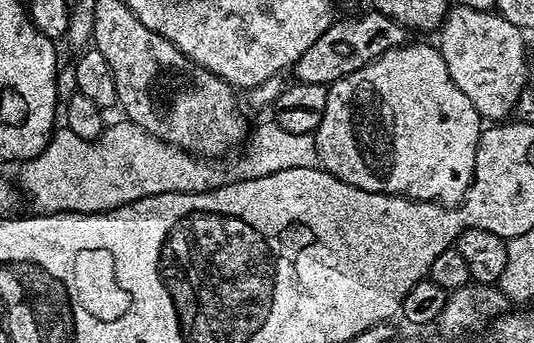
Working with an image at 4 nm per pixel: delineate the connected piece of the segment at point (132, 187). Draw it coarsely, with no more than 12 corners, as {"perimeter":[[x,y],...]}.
{"perimeter":[[127,118],[23,161],[33,209],[110,212],[319,165],[313,134],[251,129],[201,158]]}

